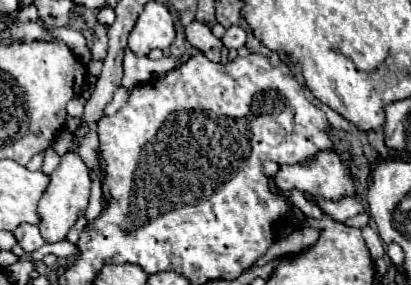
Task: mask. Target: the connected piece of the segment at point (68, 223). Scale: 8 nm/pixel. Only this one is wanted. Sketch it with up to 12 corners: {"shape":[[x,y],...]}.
{"shape":[[68,152],[38,204],[48,244],[84,216],[88,166]]}

